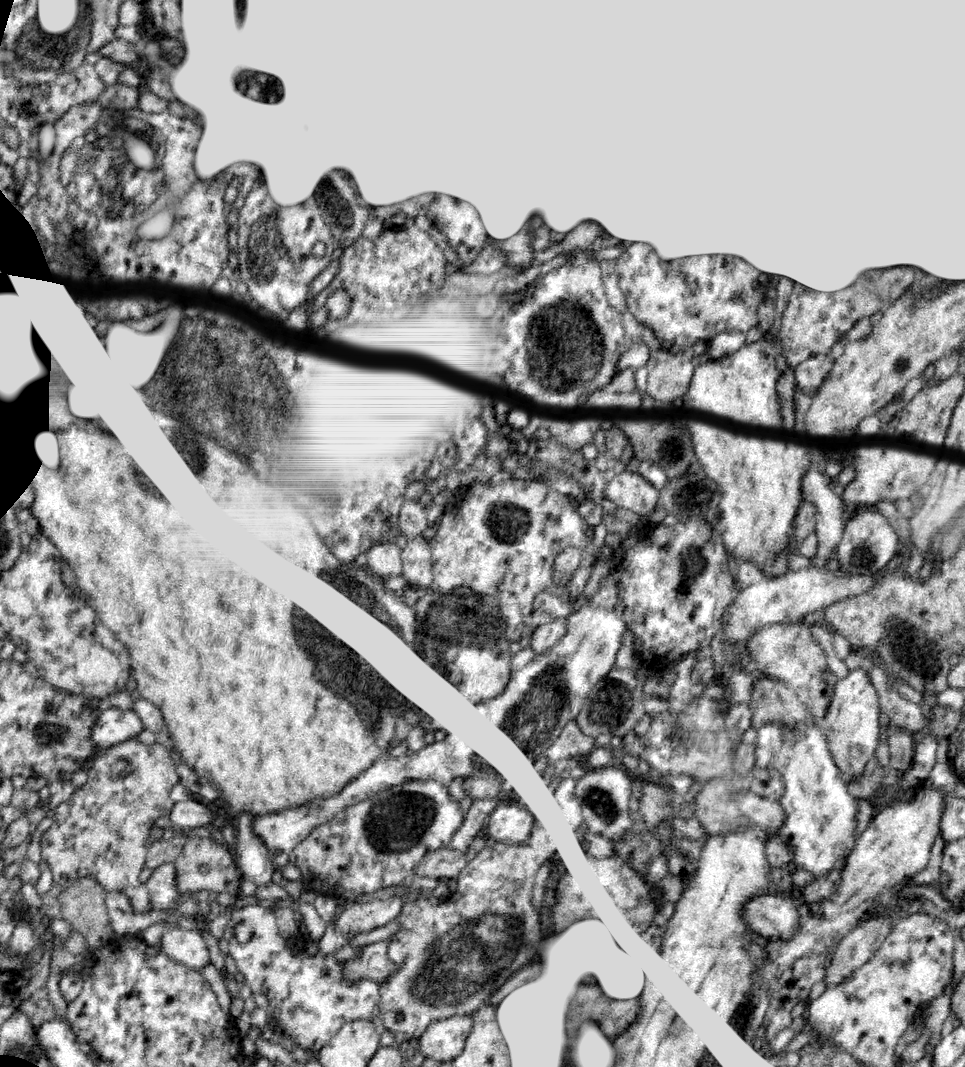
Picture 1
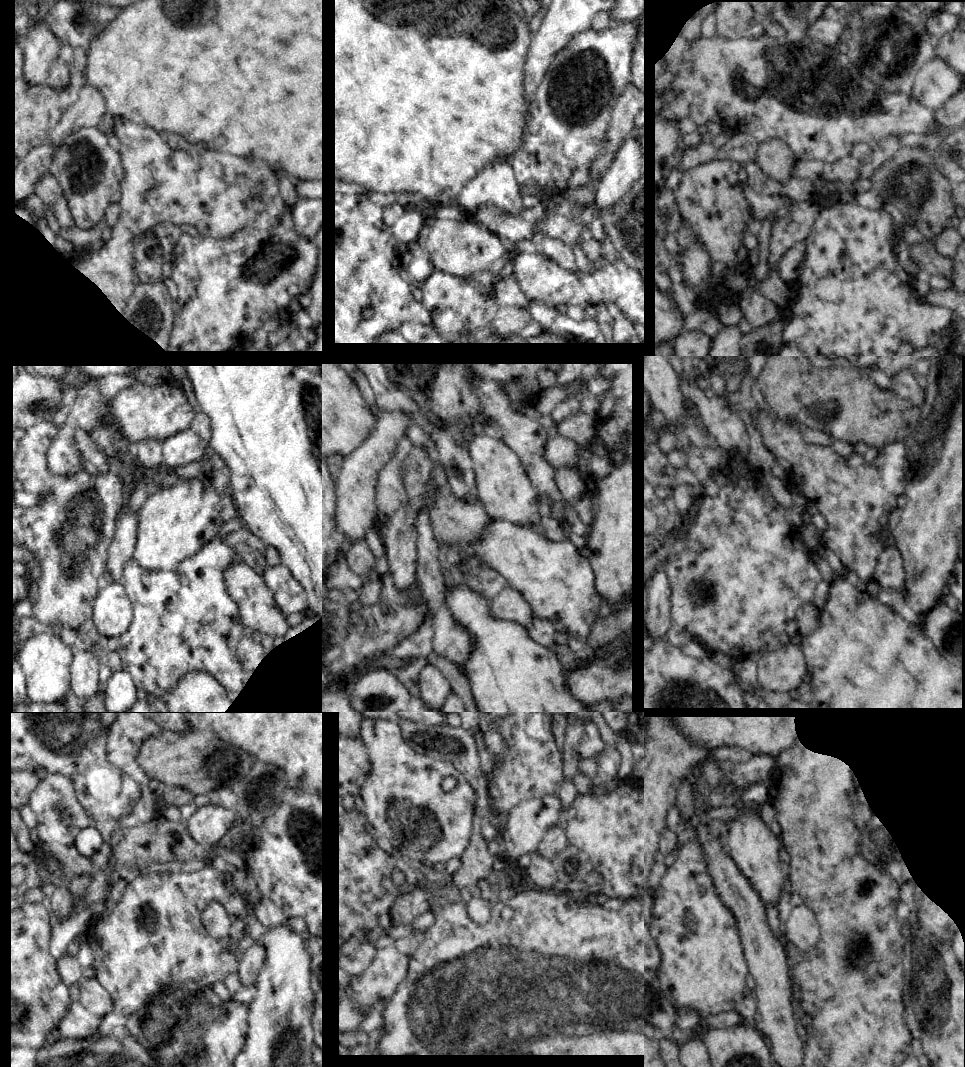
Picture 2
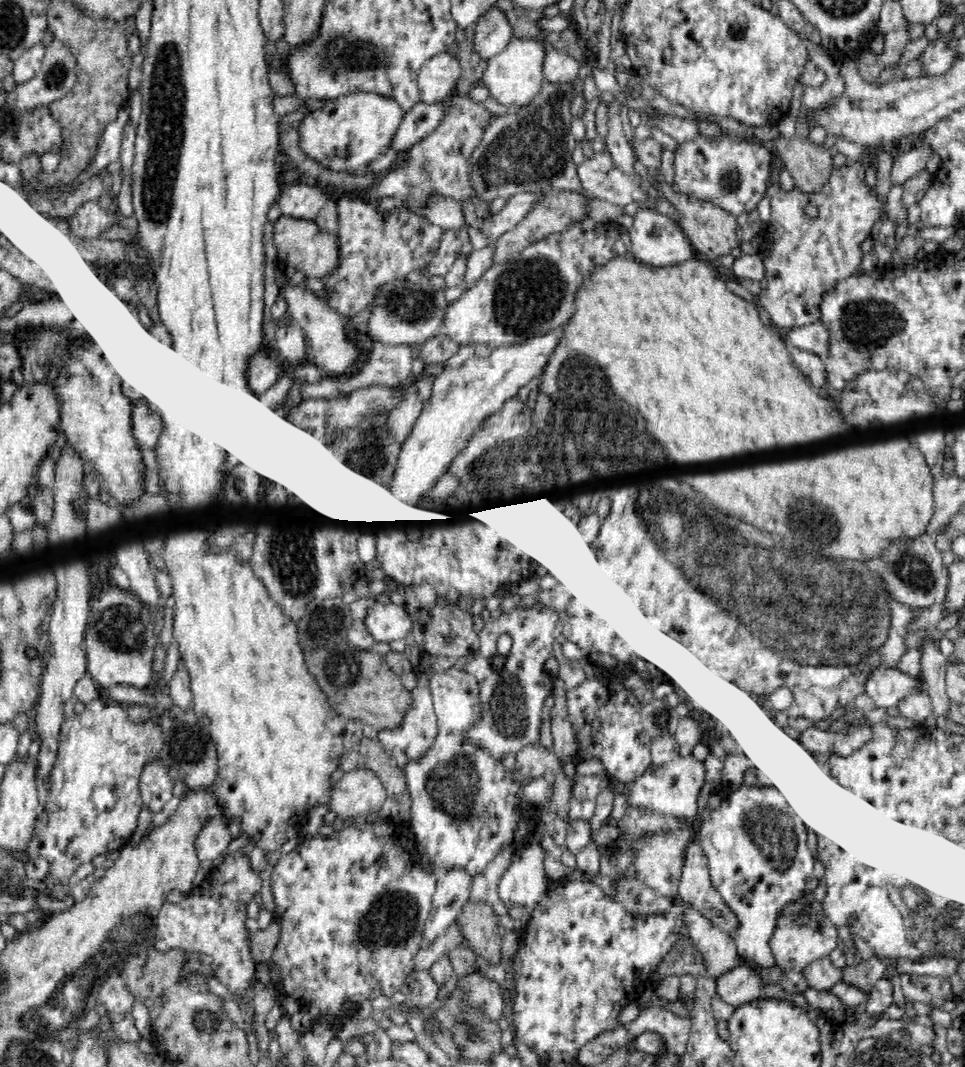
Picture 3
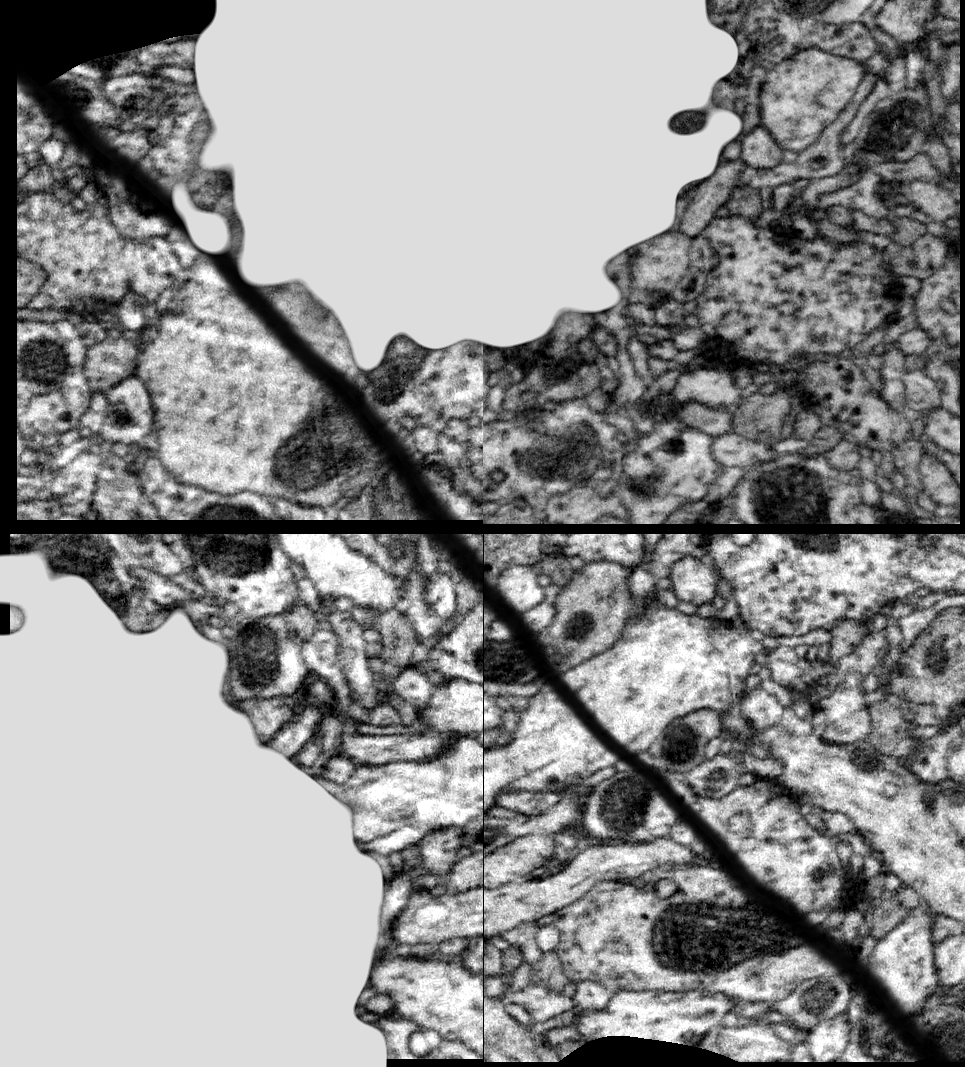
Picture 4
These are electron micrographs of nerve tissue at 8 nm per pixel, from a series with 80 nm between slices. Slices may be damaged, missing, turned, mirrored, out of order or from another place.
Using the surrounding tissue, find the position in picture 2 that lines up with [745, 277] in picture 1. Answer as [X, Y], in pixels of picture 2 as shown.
[776, 550]

